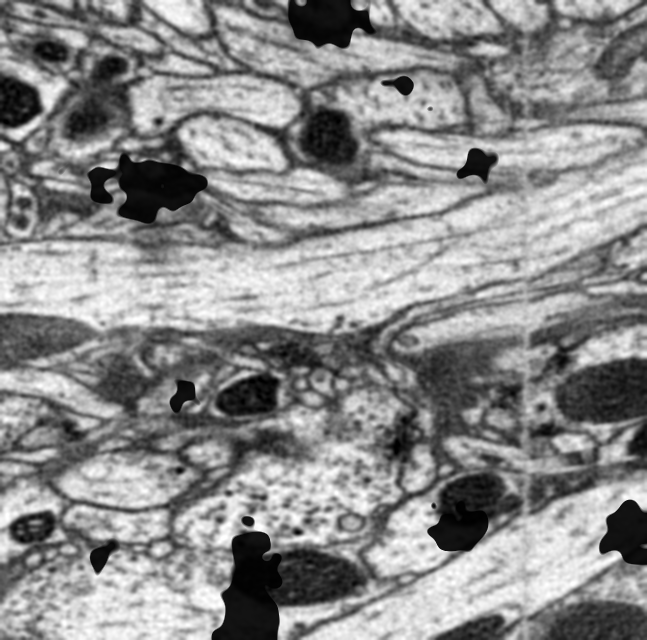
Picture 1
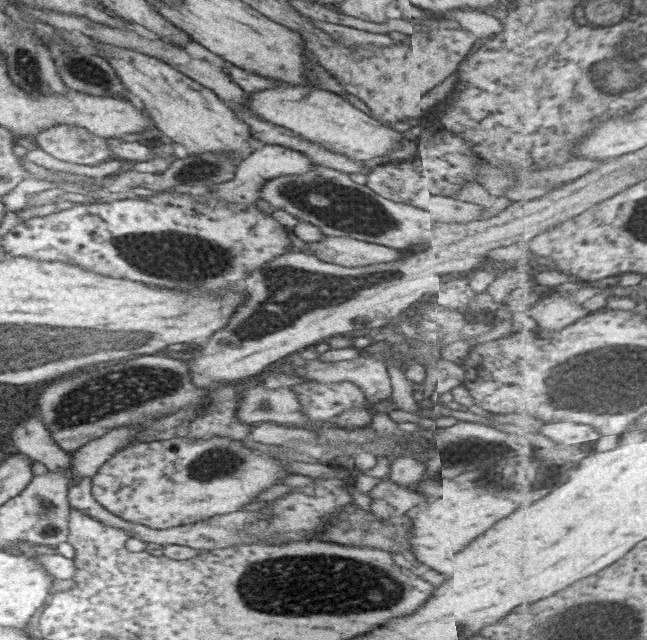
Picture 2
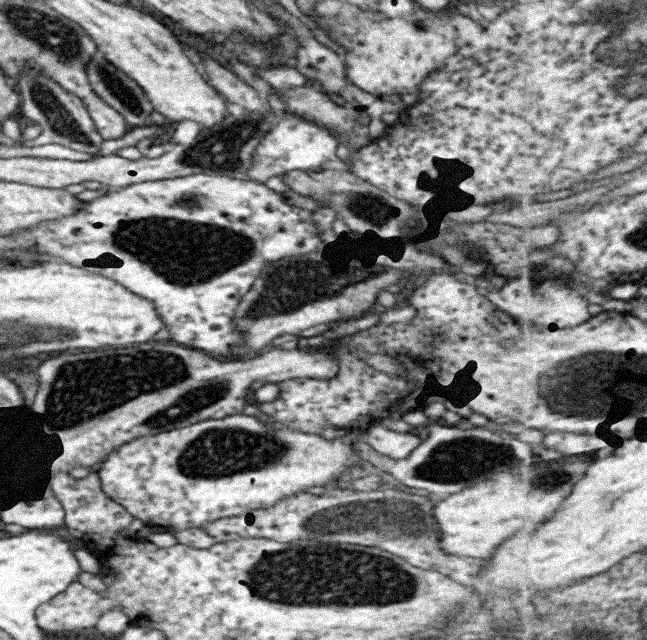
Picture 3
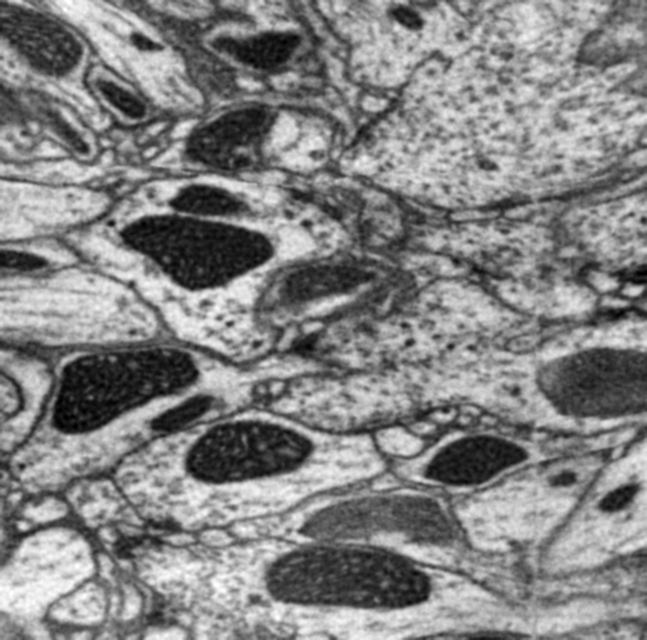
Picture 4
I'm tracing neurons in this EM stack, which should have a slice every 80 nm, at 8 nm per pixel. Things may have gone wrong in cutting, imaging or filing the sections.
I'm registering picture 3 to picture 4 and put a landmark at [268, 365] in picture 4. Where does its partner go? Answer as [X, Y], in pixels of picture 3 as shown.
[258, 365]

